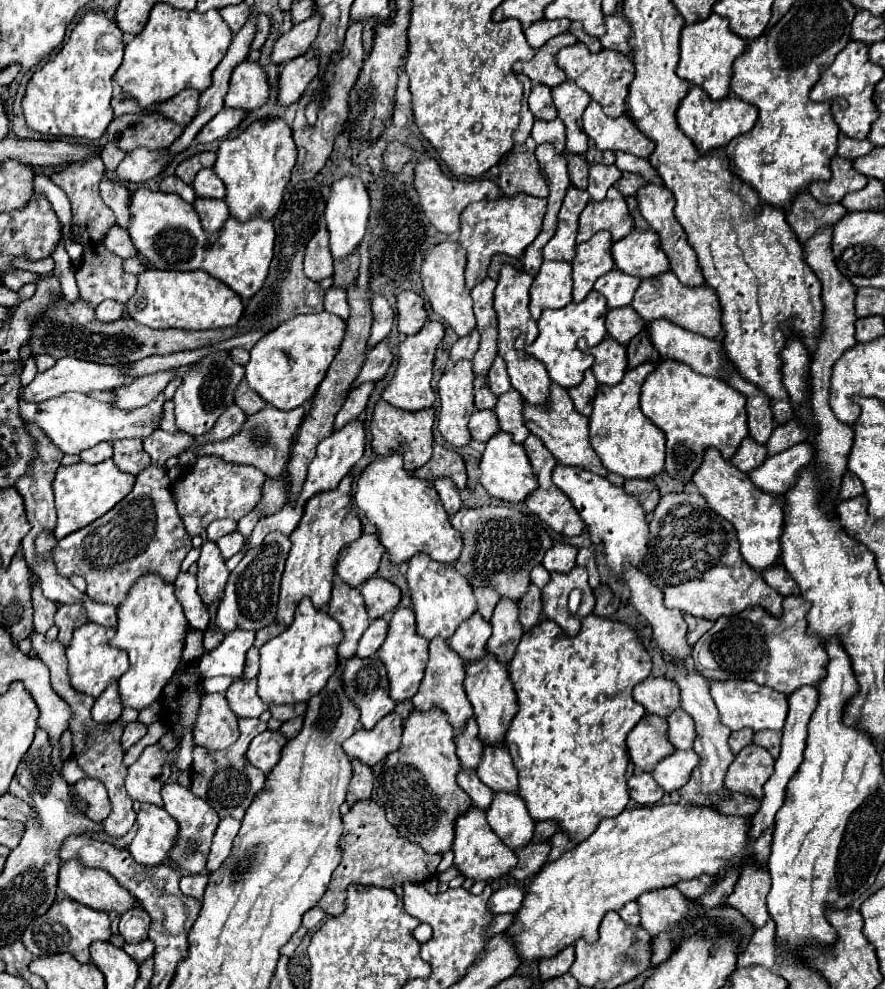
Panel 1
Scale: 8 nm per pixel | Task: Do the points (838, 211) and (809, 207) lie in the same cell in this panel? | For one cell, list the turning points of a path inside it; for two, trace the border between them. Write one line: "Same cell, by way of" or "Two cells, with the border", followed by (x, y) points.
Same cell, by way of (824, 208)

